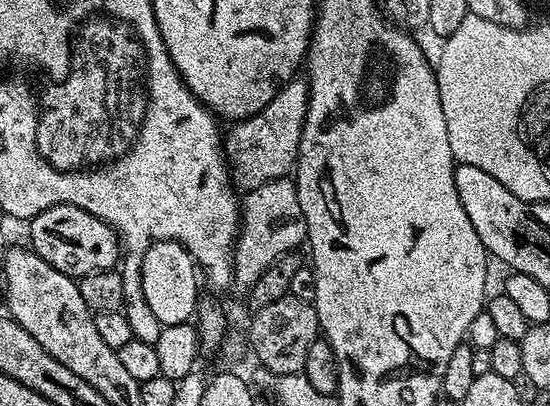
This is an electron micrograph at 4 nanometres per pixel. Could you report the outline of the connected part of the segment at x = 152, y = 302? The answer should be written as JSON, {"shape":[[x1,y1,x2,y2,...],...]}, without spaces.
{"shape":[[156,242,142,260,143,295,163,327,193,321,196,304,202,297,200,282,202,286,196,259,180,242]]}

